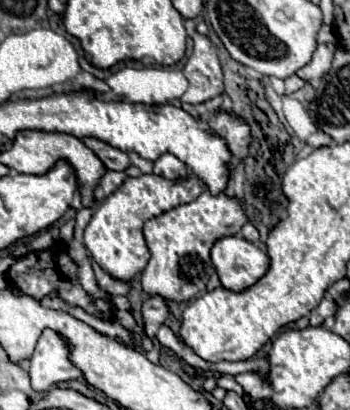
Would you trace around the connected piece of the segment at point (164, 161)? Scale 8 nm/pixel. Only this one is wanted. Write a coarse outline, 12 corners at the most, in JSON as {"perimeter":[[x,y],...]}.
{"perimeter":[[173,154],[153,162],[153,174],[175,180],[185,178],[187,166]]}

